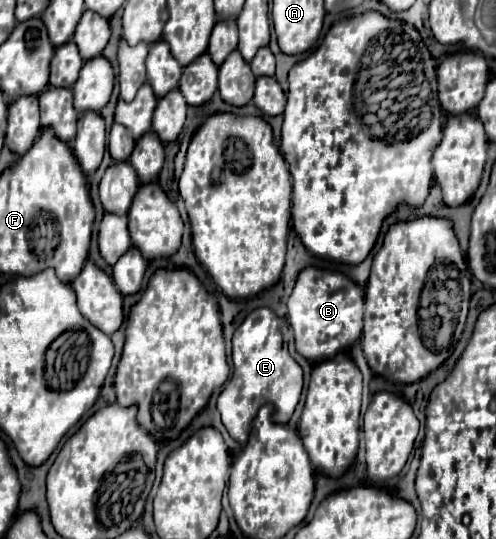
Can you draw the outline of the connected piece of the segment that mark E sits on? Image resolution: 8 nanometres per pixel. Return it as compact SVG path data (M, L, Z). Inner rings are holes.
M257 308L233 334L233 376L229 384L223 386L217 400L217 408L221 412L221 420L229 436L239 444L245 444L245 438L249 438L251 422L261 406L275 406L273 422L287 424L301 398L303 370L291 358L287 342L283 340L289 334L287 330L289 324L285 318L279 318L269 308Z

